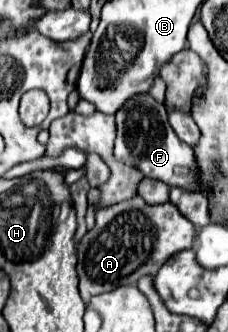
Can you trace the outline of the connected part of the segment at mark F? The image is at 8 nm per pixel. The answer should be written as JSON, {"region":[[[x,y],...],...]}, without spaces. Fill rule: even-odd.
{"region":[[[135,94],[117,110],[115,120],[117,120],[115,158],[119,162],[139,168],[147,178],[155,178],[169,186],[179,186],[183,190],[191,190],[207,198],[207,192],[211,192],[211,188],[199,182],[201,172],[195,160],[195,152],[171,130],[167,110],[161,102],[157,102],[149,94]]]}

